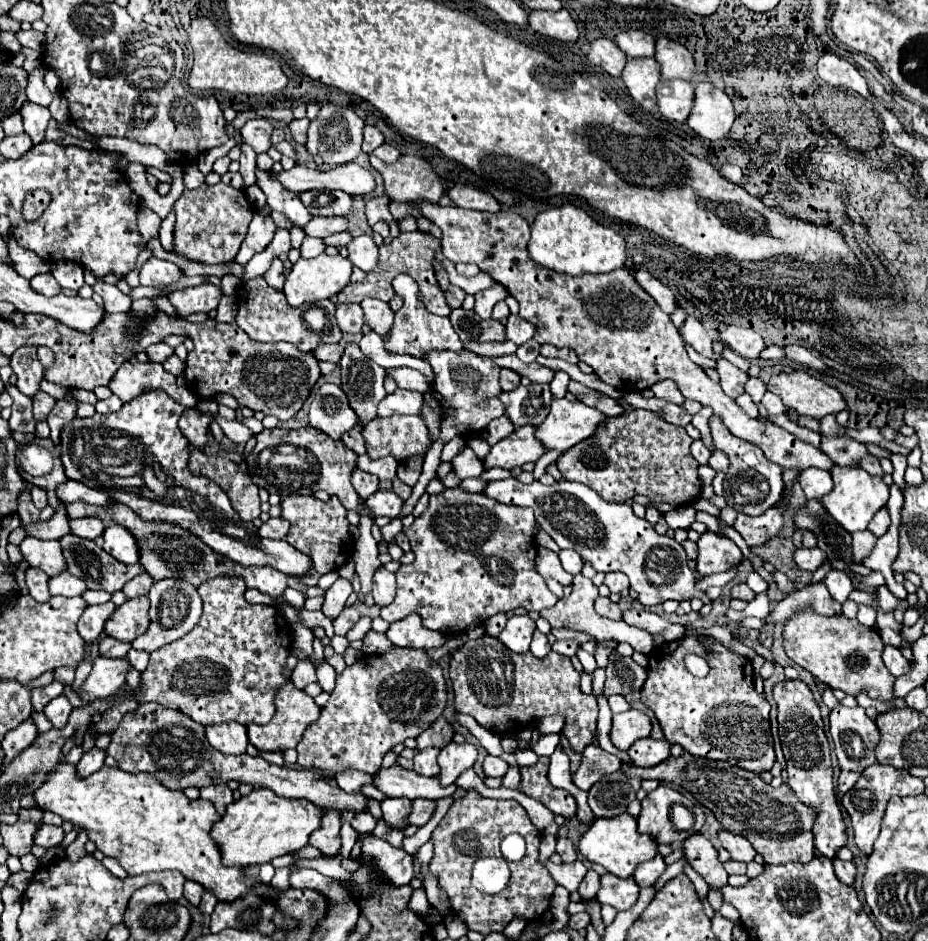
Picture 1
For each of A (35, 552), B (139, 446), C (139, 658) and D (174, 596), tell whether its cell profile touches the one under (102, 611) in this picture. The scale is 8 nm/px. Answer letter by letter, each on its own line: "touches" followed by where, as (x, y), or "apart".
A: apart
B: apart
C: apart
D: apart

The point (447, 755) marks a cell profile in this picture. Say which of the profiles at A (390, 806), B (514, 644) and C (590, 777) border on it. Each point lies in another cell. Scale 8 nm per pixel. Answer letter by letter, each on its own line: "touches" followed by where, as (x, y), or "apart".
A: apart
B: apart
C: apart

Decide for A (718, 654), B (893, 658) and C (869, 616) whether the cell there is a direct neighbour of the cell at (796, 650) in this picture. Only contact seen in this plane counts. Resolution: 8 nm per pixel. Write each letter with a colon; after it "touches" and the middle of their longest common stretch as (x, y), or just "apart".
A: apart
B: touches (884, 664)
C: touches (863, 624)

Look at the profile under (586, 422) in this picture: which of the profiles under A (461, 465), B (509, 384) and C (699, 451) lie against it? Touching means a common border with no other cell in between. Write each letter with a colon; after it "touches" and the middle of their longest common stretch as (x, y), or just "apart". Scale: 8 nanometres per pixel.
A: apart
B: apart
C: apart

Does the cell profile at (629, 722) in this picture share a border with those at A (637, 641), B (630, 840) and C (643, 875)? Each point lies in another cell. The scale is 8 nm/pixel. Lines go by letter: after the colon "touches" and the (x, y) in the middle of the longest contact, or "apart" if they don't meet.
A: apart
B: apart
C: apart

